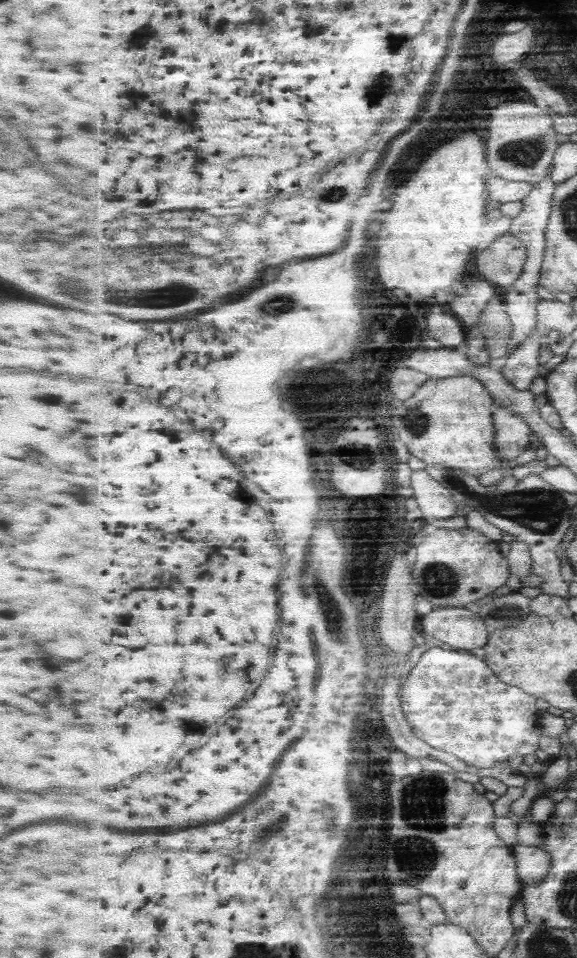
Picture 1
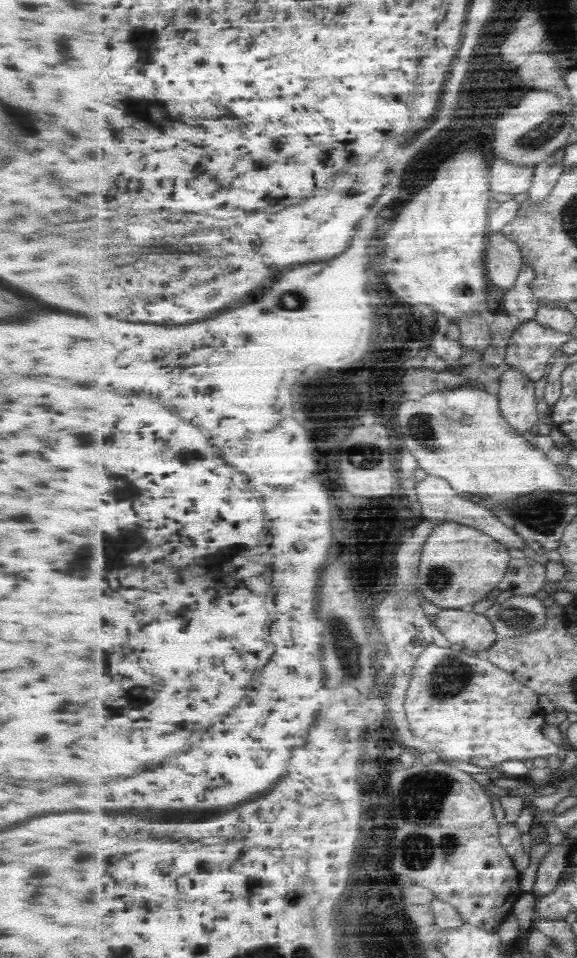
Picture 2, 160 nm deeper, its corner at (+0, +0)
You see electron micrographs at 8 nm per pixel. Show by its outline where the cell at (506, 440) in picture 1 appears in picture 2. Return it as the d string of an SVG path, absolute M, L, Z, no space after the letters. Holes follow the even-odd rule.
M504 367L497 395L503 416L518 433L527 432L541 420L537 410L535 381L523 371Z

